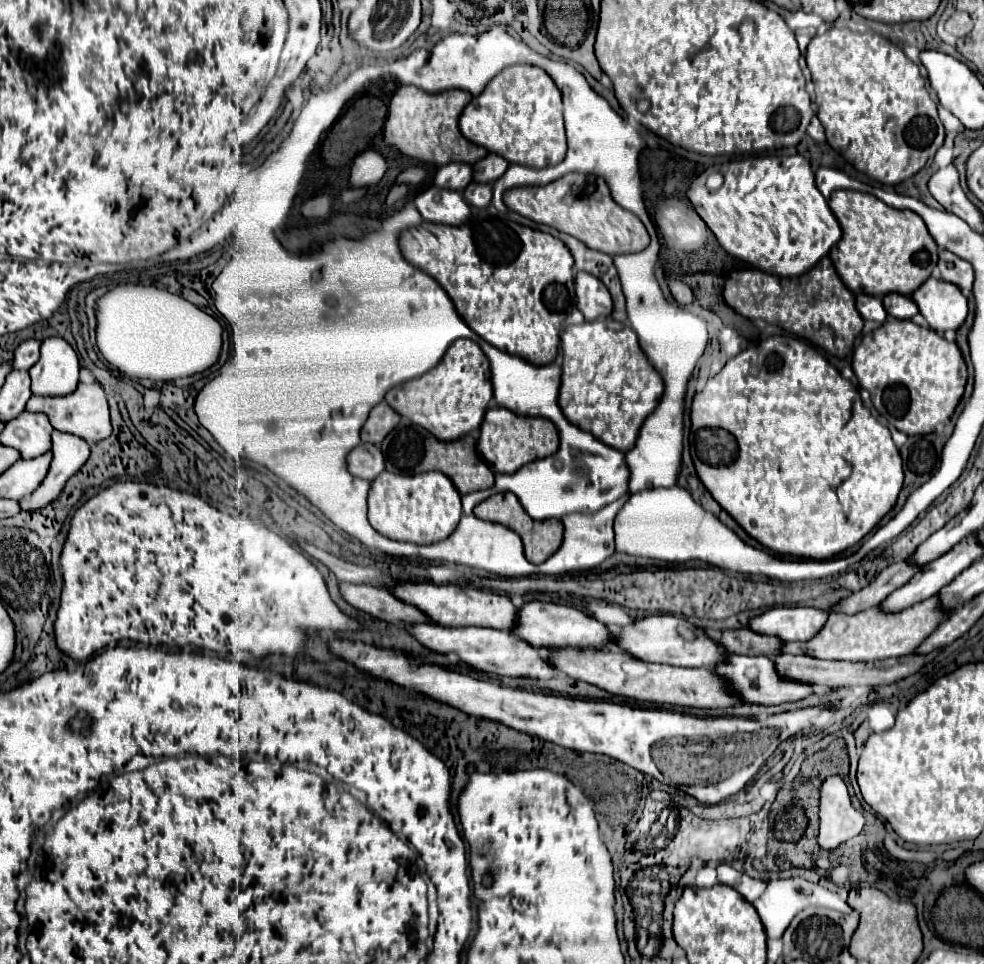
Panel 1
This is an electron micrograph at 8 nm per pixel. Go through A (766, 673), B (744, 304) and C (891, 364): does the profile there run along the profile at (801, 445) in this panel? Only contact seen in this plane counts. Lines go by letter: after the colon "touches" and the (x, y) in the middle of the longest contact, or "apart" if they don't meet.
A: apart
B: touches (808, 343)
C: touches (882, 420)

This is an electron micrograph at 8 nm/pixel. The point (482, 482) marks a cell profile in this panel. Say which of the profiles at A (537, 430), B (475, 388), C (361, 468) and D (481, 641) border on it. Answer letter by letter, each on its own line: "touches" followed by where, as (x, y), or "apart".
A: touches (482, 457)
B: touches (433, 434)
C: touches (383, 456)
D: apart

